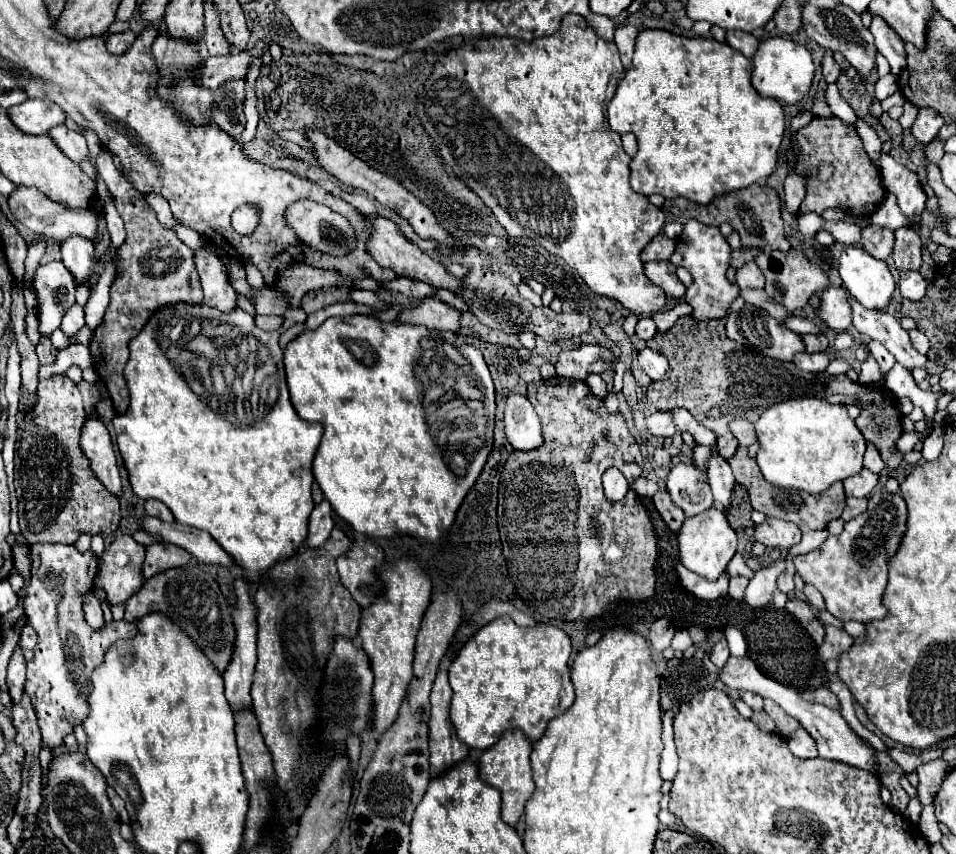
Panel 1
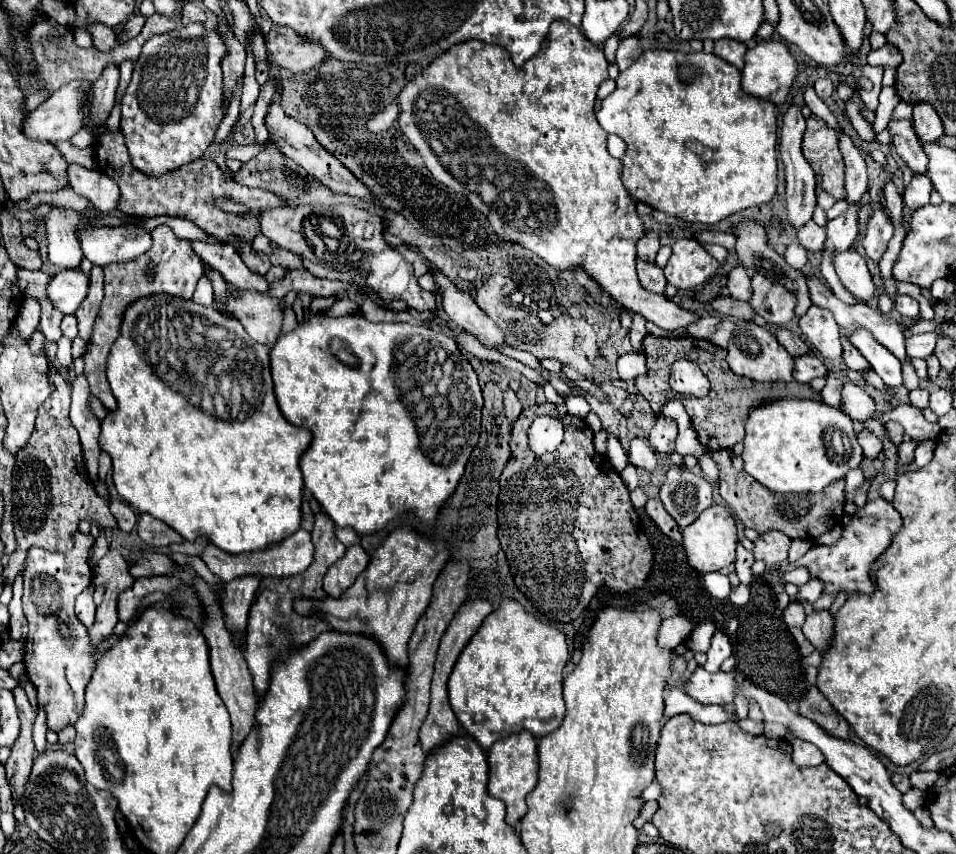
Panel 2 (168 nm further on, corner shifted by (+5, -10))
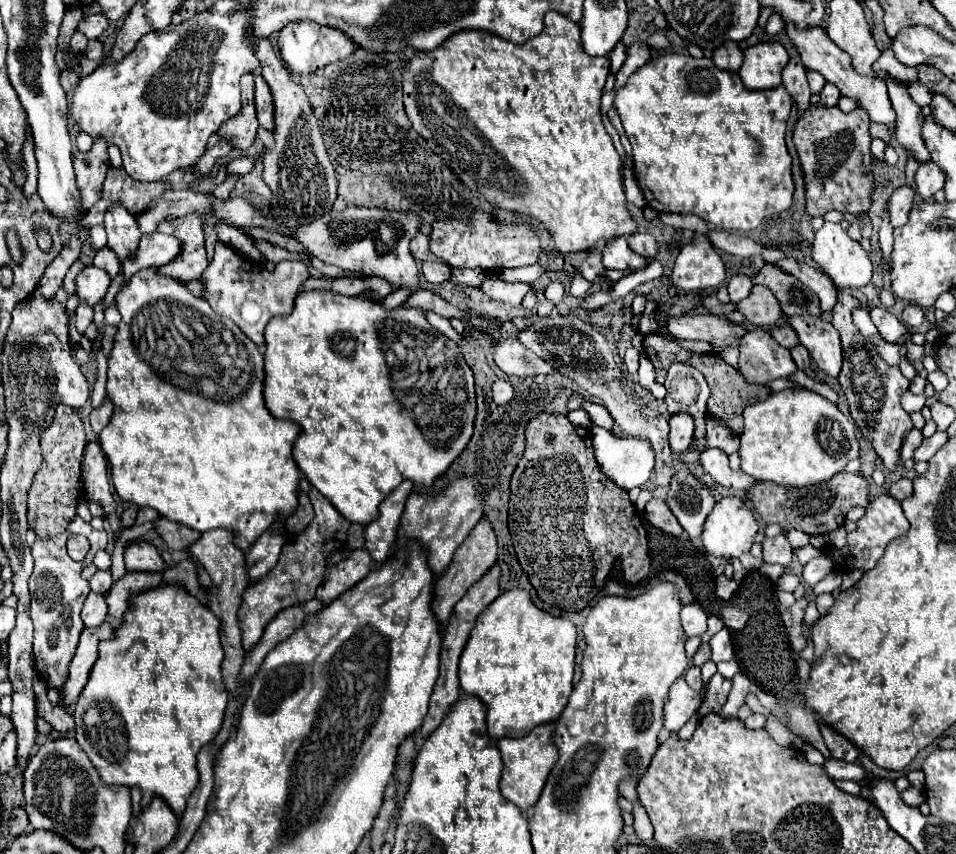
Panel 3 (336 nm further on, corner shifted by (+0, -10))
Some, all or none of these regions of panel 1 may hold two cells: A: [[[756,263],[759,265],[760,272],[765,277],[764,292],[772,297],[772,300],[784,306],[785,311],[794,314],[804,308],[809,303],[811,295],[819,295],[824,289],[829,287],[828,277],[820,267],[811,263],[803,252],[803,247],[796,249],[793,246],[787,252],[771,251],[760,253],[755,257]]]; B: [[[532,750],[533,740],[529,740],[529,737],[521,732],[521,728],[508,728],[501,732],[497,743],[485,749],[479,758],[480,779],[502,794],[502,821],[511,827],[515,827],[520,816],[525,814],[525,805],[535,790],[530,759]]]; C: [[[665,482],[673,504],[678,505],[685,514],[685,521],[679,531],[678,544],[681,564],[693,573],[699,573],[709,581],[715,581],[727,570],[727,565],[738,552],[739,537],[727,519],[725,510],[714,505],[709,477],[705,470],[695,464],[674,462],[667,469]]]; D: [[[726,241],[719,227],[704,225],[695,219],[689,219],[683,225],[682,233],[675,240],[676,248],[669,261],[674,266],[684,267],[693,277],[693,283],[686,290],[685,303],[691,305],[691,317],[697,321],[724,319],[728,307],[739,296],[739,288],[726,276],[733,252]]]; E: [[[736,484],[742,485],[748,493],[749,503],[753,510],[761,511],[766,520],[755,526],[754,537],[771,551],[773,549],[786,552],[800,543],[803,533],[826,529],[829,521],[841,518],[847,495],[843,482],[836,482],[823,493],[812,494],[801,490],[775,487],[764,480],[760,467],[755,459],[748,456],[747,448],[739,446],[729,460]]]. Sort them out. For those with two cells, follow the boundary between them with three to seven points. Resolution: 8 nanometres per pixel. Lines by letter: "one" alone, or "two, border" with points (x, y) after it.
A: one
B: one
C: two, border (714, 505), (698, 514), (685, 518)
D: one
E: two, border (766, 517), (791, 521), (802, 533)

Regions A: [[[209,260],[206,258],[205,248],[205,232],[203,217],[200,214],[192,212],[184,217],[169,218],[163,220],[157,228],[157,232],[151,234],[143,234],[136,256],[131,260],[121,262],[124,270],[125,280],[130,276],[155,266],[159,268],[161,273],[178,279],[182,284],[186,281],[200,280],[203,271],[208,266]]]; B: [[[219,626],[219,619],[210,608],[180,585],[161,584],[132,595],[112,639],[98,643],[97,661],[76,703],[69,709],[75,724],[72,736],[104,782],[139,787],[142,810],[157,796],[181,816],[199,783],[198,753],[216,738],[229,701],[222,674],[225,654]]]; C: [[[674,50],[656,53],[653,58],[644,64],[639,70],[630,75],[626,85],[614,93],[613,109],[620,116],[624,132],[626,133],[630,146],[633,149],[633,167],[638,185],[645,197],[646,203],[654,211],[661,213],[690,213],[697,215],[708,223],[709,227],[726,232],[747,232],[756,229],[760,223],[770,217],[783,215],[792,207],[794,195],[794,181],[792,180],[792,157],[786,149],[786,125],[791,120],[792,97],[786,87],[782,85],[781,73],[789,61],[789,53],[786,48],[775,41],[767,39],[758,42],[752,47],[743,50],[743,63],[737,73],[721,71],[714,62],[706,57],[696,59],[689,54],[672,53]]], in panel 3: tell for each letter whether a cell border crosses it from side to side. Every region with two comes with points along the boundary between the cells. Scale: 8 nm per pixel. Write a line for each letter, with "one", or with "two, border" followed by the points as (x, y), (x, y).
A: two, border (157, 232), (173, 234), (182, 244), (182, 250), (176, 258), (166, 265), (158, 267)
B: one
C: two, border (737, 71), (741, 82), (749, 89), (764, 89), (781, 85)

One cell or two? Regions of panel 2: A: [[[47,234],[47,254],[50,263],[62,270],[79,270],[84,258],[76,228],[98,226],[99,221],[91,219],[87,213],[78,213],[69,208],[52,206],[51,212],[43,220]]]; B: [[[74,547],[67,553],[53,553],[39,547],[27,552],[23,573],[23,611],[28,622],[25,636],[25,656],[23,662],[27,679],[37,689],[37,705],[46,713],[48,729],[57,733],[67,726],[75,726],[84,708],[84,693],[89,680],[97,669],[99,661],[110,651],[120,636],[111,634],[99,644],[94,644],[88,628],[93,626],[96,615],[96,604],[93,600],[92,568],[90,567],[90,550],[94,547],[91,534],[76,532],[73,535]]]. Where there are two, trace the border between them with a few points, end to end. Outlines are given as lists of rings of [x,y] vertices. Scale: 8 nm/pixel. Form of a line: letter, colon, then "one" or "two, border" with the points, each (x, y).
A: one
B: two, border (91, 585), (75, 598), (73, 606), (77, 618), (87, 628)

